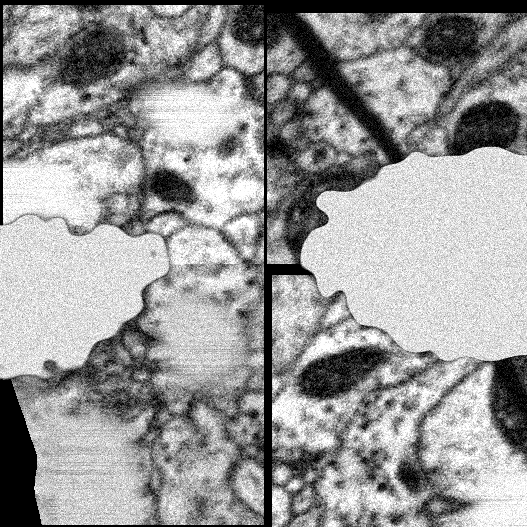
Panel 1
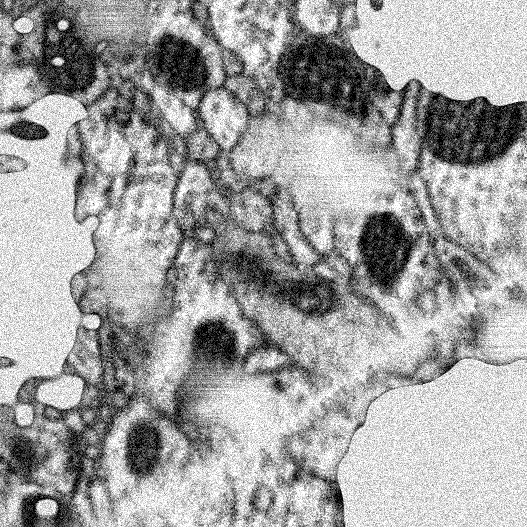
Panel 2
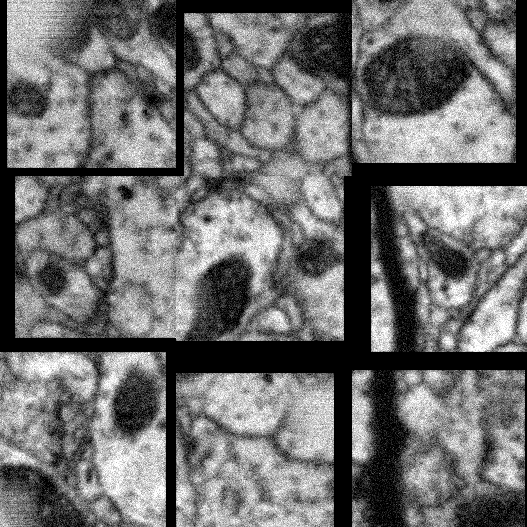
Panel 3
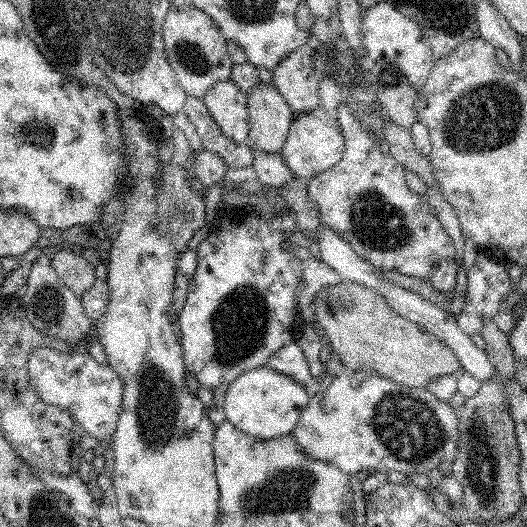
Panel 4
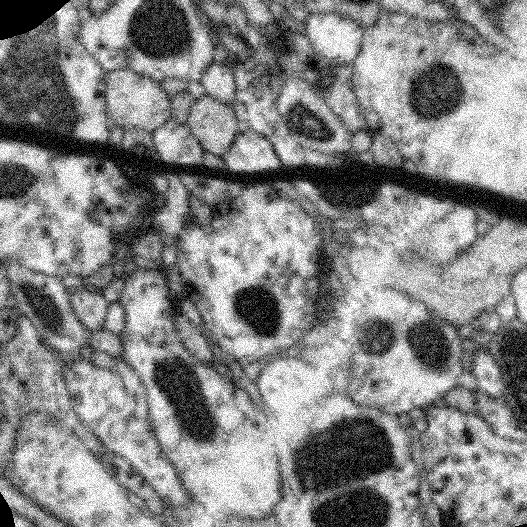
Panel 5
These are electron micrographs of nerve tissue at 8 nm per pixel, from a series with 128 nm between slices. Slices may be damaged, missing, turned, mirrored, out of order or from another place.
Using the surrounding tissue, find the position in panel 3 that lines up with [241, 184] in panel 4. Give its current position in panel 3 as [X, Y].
[245, 170]

